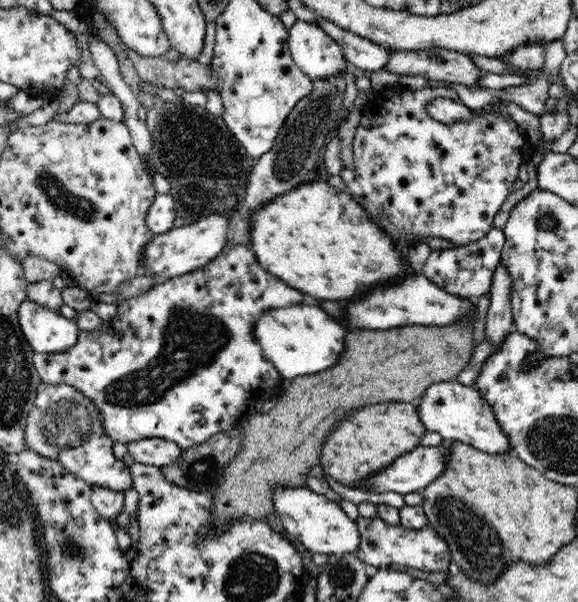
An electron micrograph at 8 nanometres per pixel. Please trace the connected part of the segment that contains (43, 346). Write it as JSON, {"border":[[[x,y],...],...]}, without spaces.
{"border":[[[29,299],[22,301],[17,311],[24,338],[35,352],[61,353],[63,350],[75,345],[80,330],[75,322],[65,318],[60,312],[51,311]]]}

